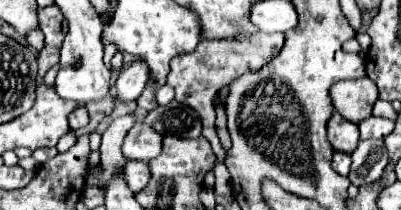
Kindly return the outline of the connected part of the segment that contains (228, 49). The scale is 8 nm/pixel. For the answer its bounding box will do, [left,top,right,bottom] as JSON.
[166,32,284,161]

